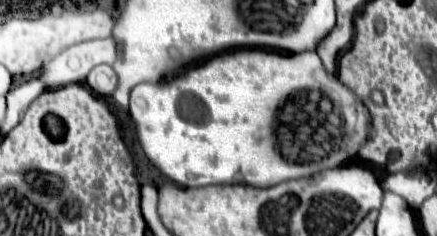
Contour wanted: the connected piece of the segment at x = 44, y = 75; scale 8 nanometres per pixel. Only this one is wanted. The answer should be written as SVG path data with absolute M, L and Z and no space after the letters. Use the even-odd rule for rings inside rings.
M114 37L94 39L72 45L46 67L42 67L42 71L36 77L46 81L48 89L58 89L68 83L84 83L86 75L94 65L100 63L114 65L114 59L116 59Z

